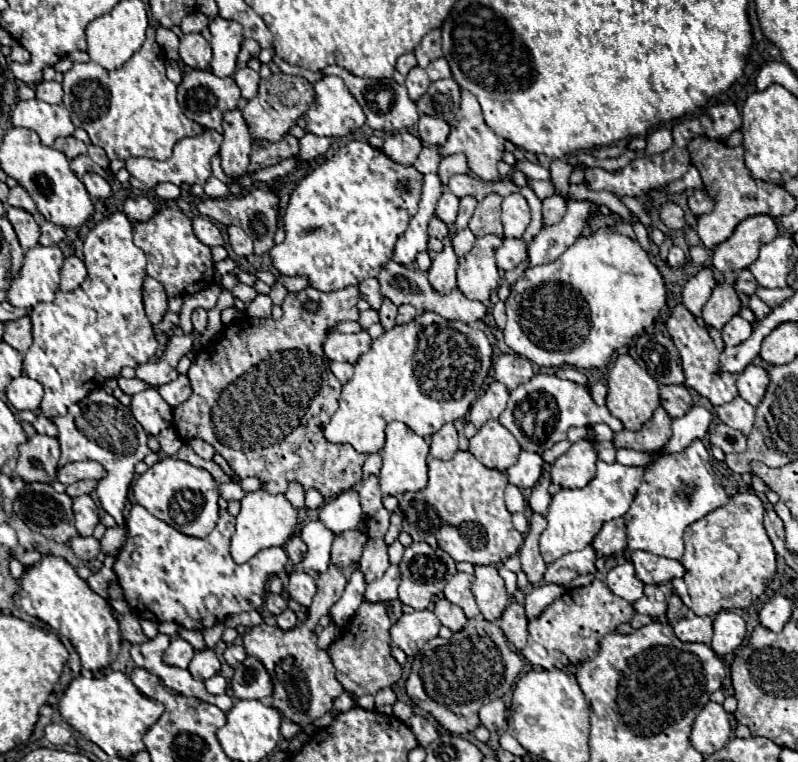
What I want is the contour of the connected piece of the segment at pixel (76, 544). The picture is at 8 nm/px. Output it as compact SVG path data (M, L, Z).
M74 536L74 538L70 540L70 546L72 546L74 554L76 554L80 560L84 560L84 562L90 562L90 560L94 560L94 558L100 554L100 542L98 542L96 538L92 538L92 536L88 536L88 538L84 538L84 536Z

